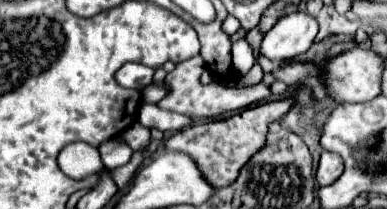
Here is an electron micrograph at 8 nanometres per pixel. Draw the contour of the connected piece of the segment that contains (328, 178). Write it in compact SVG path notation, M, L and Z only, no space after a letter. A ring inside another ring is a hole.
M322 152L320 156L320 166L318 166L318 172L316 172L316 180L320 186L330 186L334 184L340 174L344 172L344 160L334 154L334 152Z

